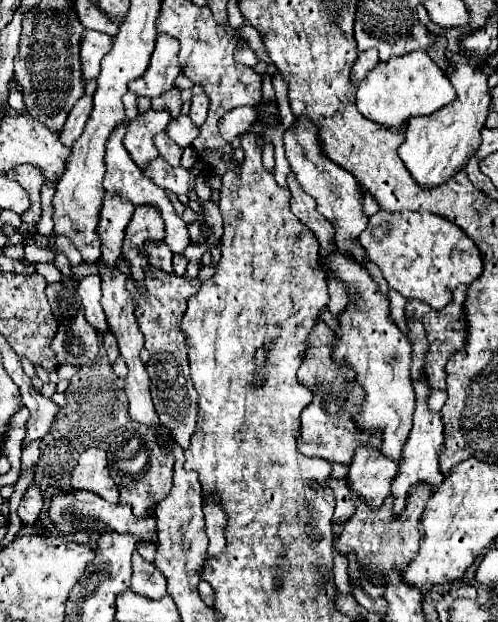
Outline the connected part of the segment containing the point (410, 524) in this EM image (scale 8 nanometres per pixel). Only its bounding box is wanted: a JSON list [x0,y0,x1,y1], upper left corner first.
[334,482,433,598]

